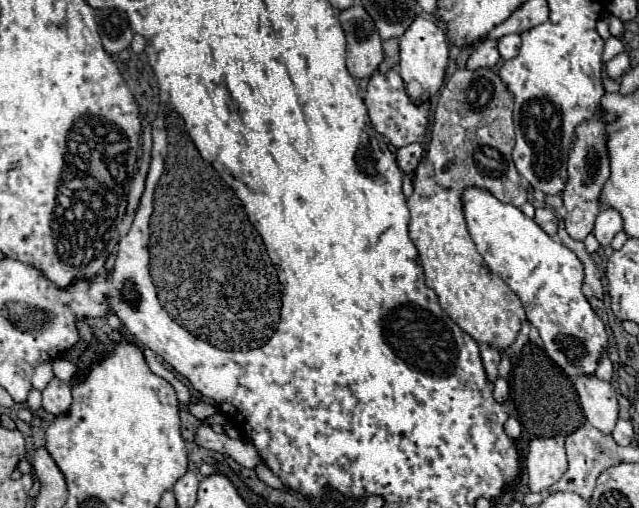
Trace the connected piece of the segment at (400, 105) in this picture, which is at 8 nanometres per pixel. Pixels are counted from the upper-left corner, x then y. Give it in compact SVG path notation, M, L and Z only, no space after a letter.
M390 69L386 73L374 73L368 81L364 103L370 113L370 121L374 129L384 135L394 147L404 147L410 143L424 143L426 131L428 131L428 117L430 117L430 101L424 101L420 105L412 103L404 91L404 81L396 69Z

